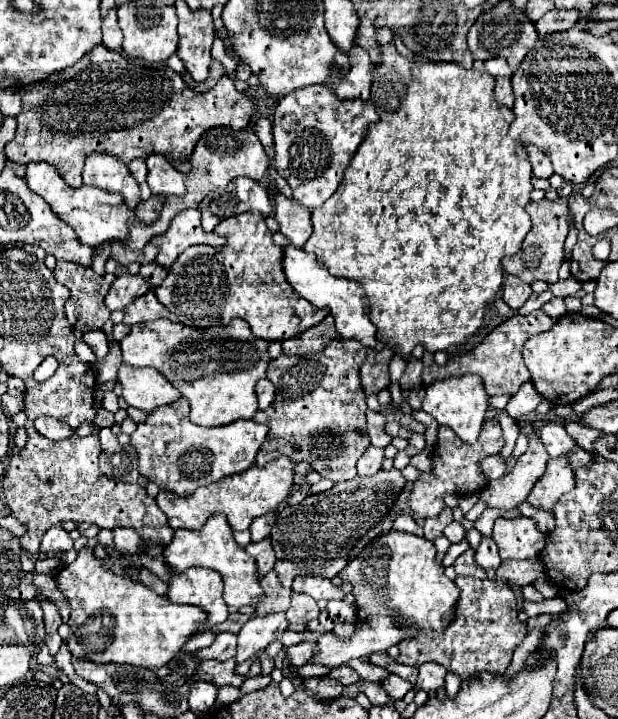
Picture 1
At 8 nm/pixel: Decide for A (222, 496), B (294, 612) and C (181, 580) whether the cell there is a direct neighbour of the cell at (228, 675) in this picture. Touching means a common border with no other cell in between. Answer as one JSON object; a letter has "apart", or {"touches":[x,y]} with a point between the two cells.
{"A":"apart","B":"apart","C":"apart"}

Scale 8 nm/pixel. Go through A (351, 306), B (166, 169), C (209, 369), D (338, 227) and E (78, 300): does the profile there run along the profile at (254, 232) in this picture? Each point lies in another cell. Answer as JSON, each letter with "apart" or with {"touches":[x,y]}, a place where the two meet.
{"A":{"touches":[295,291]},"B":"apart","C":{"touches":[224,324]},"D":"apart","E":"apart"}

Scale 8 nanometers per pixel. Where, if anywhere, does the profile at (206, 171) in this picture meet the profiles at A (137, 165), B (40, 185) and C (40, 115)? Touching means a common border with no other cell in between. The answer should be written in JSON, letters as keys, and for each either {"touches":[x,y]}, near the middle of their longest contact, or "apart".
{"A":"apart","B":{"touches":[143,223]},"C":{"touches":[217,127]}}

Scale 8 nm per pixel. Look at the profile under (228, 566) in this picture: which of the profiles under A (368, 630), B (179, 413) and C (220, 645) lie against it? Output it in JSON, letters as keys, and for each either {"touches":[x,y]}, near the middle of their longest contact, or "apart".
{"A":"apart","B":"apart","C":"apart"}

